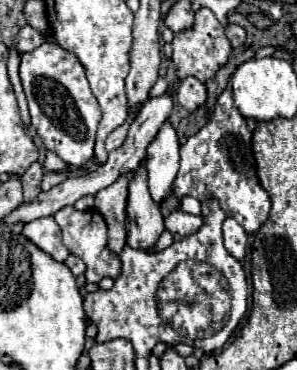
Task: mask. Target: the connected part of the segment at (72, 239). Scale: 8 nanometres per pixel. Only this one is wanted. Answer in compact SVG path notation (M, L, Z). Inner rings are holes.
M67 206L55 214L55 222L61 226L63 244L67 246L67 250L85 262L87 282L99 282L105 276L111 276L111 278L119 276L121 272L119 256L111 256L111 252L107 252L107 224L99 216L99 212L95 210L77 212L73 206Z

